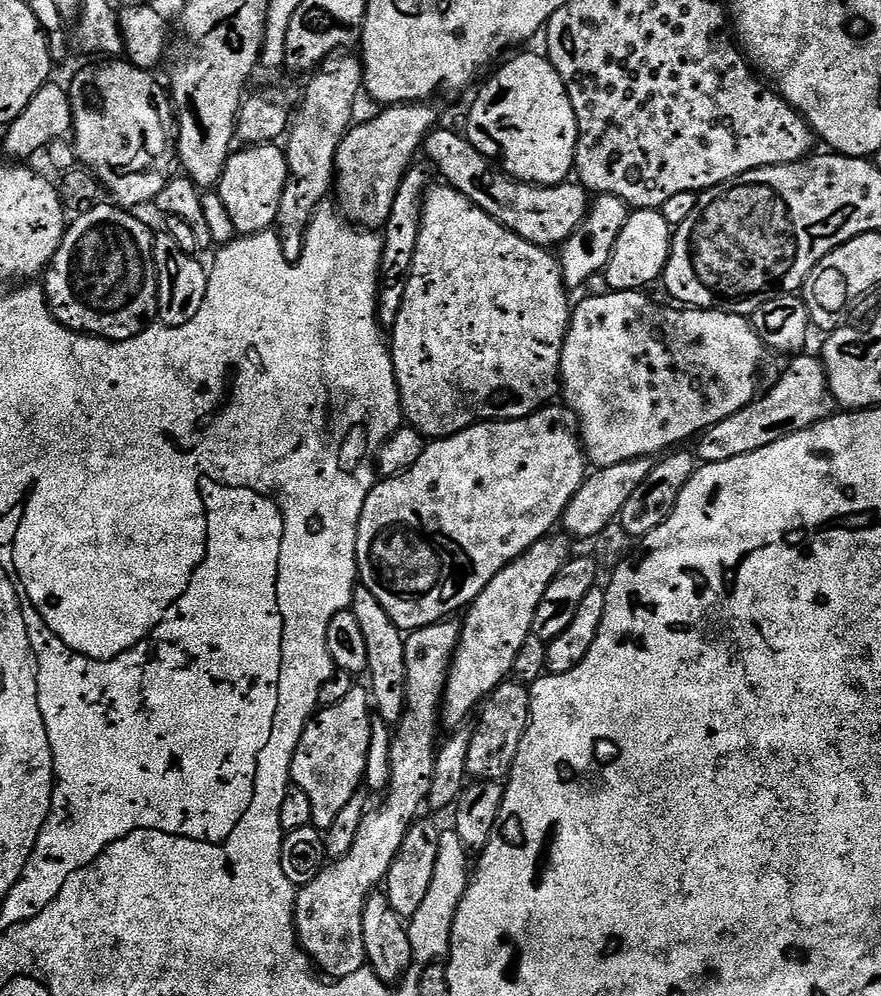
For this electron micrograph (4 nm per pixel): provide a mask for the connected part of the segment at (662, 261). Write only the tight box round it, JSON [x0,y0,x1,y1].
[602,208,673,292]

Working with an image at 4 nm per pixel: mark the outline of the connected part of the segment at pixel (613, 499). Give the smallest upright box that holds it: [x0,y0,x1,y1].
[562,458,653,541]

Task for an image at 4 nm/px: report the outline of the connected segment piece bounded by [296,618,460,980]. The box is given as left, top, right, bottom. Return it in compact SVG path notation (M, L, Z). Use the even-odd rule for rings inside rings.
M452 618L440 620L430 626L411 629L405 635L406 706L399 724L395 725L392 732L390 780L387 791L382 796L384 801L380 808L373 807L364 813L364 821L362 826L358 826L358 838L354 838L354 846L350 846L344 856L333 859L318 874L318 878L314 878L314 882L303 885L296 893L296 939L313 965L332 980L346 978L366 966L366 942L362 942L362 910L366 906L366 898L383 885L398 854L398 846L402 846L402 838L406 838L410 826L421 815L420 807L423 809L427 805L430 782L434 782L436 749L441 739L440 732L442 733L440 705L444 702L448 671L460 641L460 624L454 621Z

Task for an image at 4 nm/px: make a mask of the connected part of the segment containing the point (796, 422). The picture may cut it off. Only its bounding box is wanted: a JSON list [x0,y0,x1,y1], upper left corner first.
[698,354,834,464]

